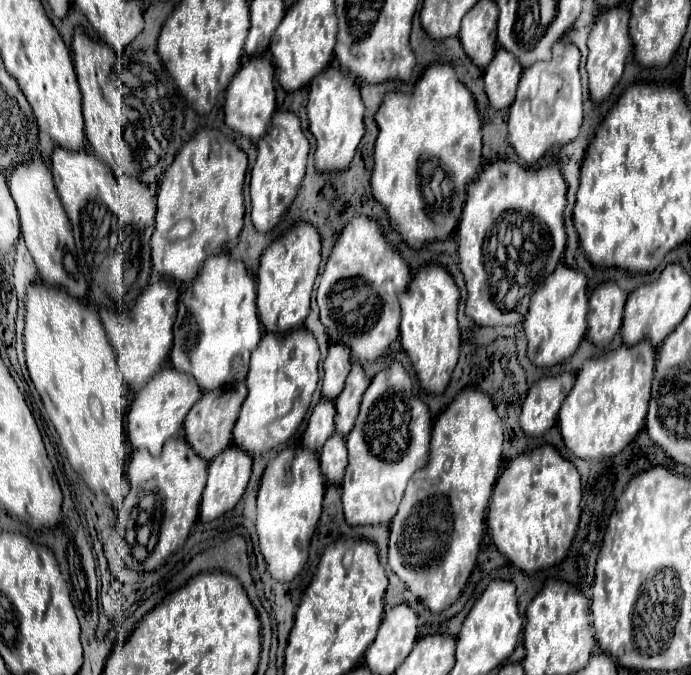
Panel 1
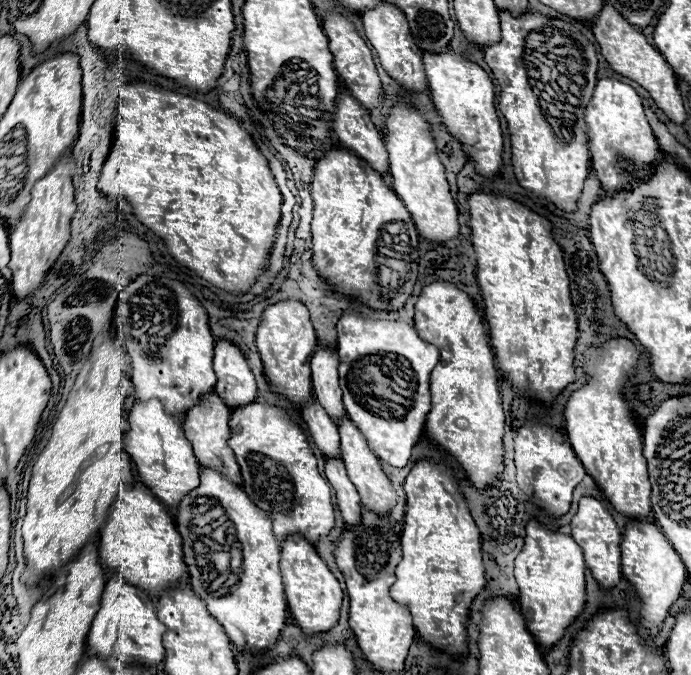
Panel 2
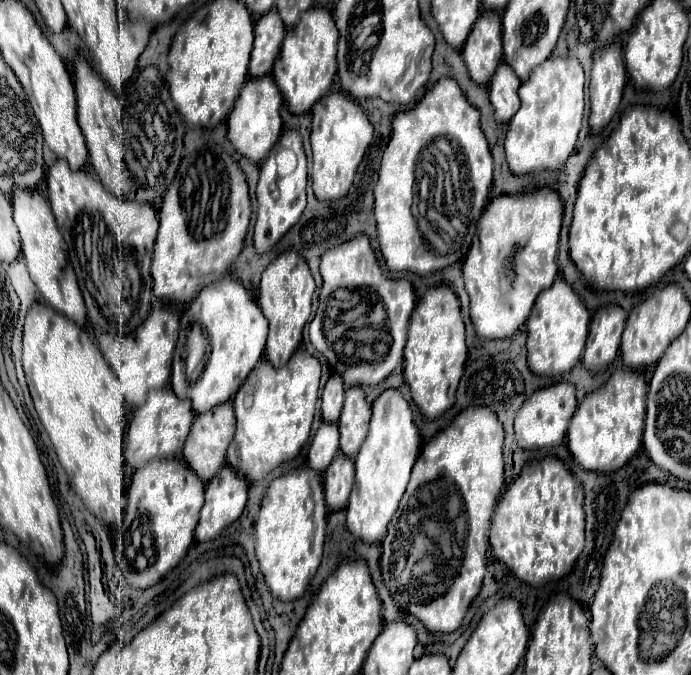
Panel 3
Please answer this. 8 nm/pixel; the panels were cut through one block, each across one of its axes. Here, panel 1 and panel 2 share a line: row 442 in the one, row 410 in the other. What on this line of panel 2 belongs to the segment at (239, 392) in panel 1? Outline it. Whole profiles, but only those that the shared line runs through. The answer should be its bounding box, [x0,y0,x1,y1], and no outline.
[184,392,242,484]

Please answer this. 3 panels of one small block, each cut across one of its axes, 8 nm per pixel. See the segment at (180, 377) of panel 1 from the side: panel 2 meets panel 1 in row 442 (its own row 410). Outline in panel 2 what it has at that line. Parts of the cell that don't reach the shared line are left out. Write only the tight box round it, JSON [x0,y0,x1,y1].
[124,398,200,514]

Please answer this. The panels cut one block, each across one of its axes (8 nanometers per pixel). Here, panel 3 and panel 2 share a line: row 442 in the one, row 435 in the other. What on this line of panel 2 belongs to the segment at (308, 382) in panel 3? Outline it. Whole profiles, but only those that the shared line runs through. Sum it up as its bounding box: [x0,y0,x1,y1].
[230,404,334,544]

